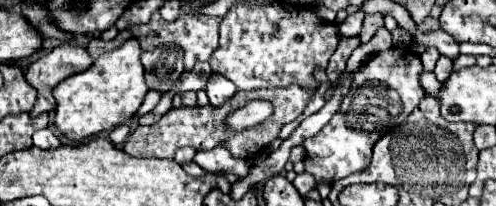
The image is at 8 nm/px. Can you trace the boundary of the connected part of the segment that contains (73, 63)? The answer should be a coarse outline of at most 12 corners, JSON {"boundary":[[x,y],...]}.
{"boundary":[[61,44],[27,68],[37,88],[31,116],[55,110],[53,89],[93,64],[89,52]]}

